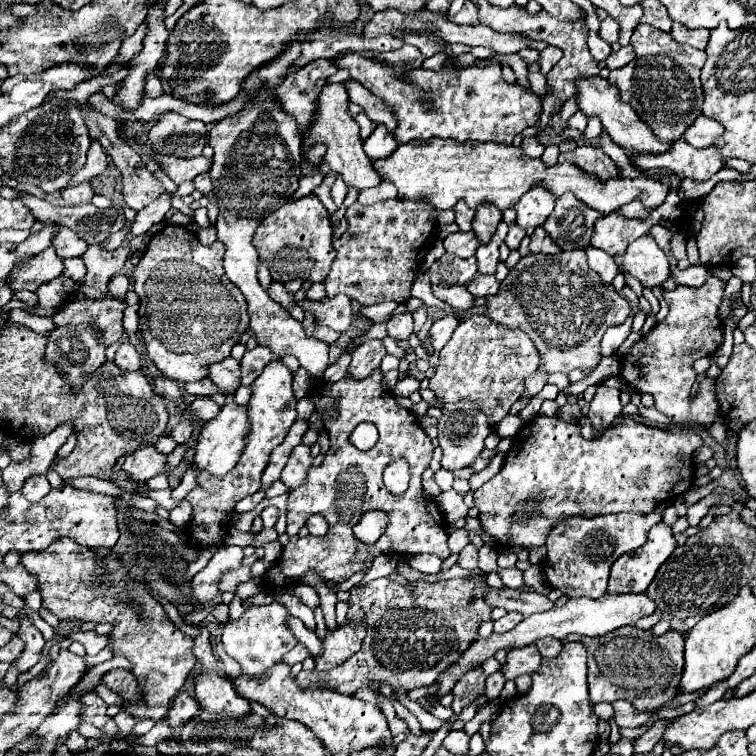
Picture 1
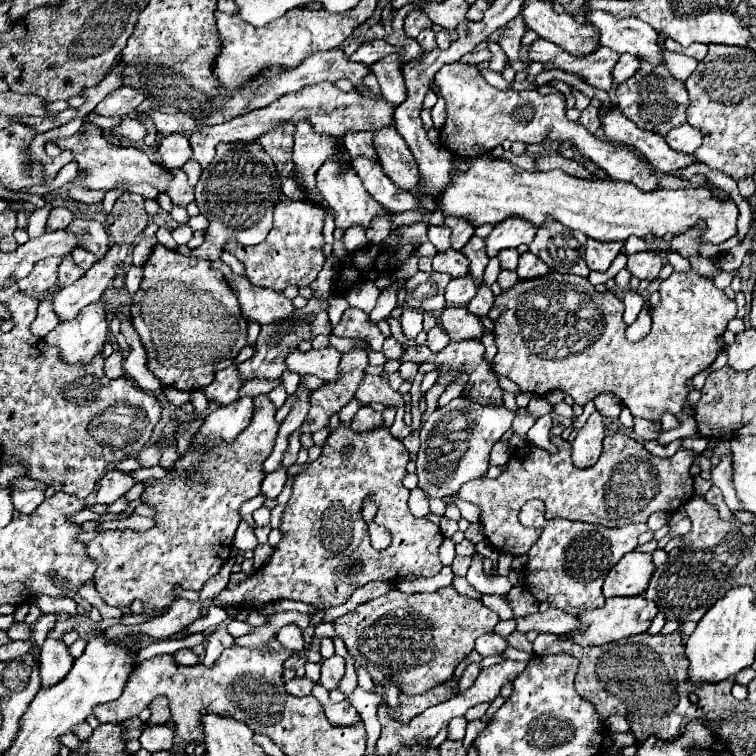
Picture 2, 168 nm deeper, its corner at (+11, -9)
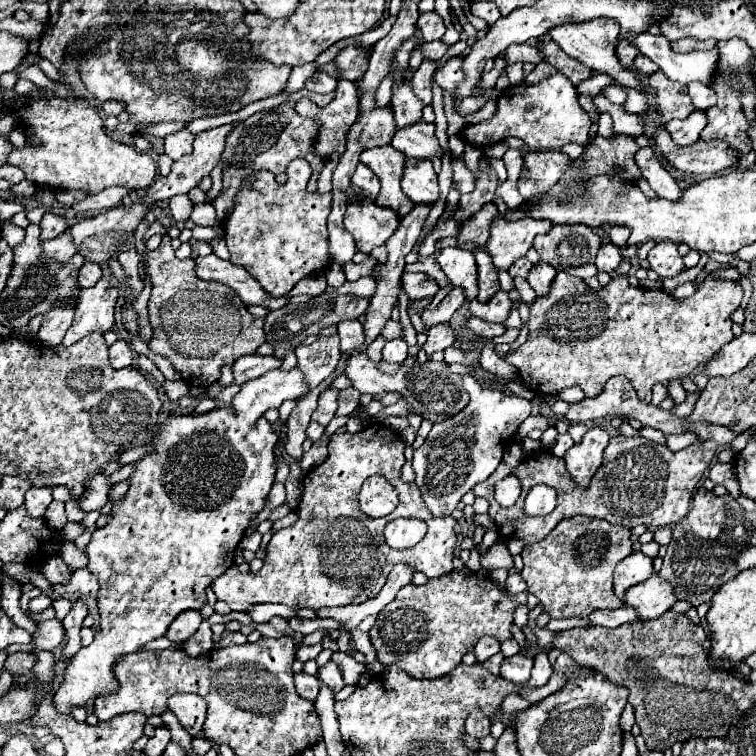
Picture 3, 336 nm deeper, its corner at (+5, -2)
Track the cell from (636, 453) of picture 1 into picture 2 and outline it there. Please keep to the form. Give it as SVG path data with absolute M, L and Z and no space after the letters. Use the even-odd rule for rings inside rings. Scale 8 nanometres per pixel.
M607 434L603 440L605 448L603 448L599 462L591 468L577 468L571 460L571 444L567 440L563 440L561 436L553 436L553 444L557 446L557 452L551 454L551 452L527 442L523 448L517 448L515 452L511 452L509 462L505 464L503 472L497 478L493 478L493 480L477 478L477 480L469 480L461 486L459 498L479 506L485 538L497 552L507 552L513 556L527 554L533 540L537 540L537 536L541 534L539 528L527 528L519 522L519 510L529 500L545 502L547 520L567 518L567 520L577 520L577 522L601 524L601 526L609 526L609 528L613 528L613 526L621 528L625 524L647 522L647 518L653 512L675 512L693 496L693 478L689 474L689 468L693 464L691 450L679 450L671 458L657 458L641 442L637 442L625 434Z

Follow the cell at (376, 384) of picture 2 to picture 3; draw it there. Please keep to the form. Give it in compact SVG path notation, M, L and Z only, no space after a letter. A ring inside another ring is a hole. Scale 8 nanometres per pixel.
M345 389L345 391L339 391L339 409L337 409L337 415L351 415L351 411L359 405L359 393L357 389Z

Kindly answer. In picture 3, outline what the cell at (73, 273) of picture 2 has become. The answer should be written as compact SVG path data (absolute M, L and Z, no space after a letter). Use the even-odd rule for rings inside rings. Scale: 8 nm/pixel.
M85 261L83 267L79 269L79 285L81 285L81 287L93 287L101 277L103 277L103 271L101 271L101 267L95 265L95 263Z

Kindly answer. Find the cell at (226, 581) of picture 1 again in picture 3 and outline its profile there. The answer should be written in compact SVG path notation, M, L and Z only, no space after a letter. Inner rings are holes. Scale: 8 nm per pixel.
M215 407L203 415L175 415L175 417L169 417L165 419L165 423L159 425L159 429L155 431L155 437L151 439L151 451L135 461L135 471L131 473L129 477L129 491L125 493L125 497L113 505L111 509L111 519L107 521L105 527L97 529L91 537L91 543L87 545L87 559L89 559L89 569L93 575L97 575L99 579L99 593L97 593L97 607L99 607L99 615L101 615L101 631L95 633L95 639L89 647L81 647L79 653L71 659L69 667L67 667L67 673L65 673L65 681L59 685L57 693L55 693L55 707L61 711L61 713L71 713L71 707L73 705L79 705L83 707L87 703L87 699L91 695L99 697L103 693L113 693L119 683L115 681L115 675L111 673L111 663L117 661L117 657L125 655L125 653L133 653L133 651L139 651L145 643L157 639L157 637L163 637L169 623L183 611L187 609L201 609L205 603L207 603L207 597L205 597L205 589L219 577L223 575L231 565L233 565L233 555L235 555L235 549L237 545L243 539L245 535L245 529L251 525L251 521L265 509L265 503L267 503L267 495L271 491L271 485L275 481L275 445L277 445L277 435L273 433L271 429L271 423L267 423L263 417L258 419L255 423L255 431L243 432L240 430L240 425L237 425L235 410L228 407ZM229 420L228 429L225 426L221 426L221 423ZM221 426L220 432L217 432L217 427ZM220 438L220 439L219 439ZM221 440L229 442L233 447L227 447L227 443ZM169 549L169 551L167 551Z

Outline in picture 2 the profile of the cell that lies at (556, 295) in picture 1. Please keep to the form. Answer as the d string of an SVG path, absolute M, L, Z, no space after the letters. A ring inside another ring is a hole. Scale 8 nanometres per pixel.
M547 272L545 276L519 280L515 286L503 290L489 310L489 318L495 324L493 336L497 344L497 354L493 358L493 368L499 376L513 380L523 392L531 392L543 396L555 388L561 388L569 394L575 404L585 406L601 392L615 394L633 416L651 420L655 424L661 422L665 412L675 414L677 418L685 412L685 404L689 394L687 382L699 370L705 370L717 358L721 346L717 344L719 334L725 332L727 322L735 318L737 306L735 300L729 300L723 290L715 288L715 284L695 272L671 274L659 286L661 304L651 308L653 326L649 336L641 342L631 344L625 340L625 322L623 322L623 302L613 296L613 292L599 294L593 290L593 284L587 278L575 274L559 274Z

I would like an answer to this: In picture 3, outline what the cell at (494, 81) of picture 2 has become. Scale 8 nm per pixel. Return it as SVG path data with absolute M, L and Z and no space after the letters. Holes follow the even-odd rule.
M431 41L431 43L425 43L421 47L421 51L423 51L425 61L439 61L449 51L449 47L445 43L441 43L441 41Z

